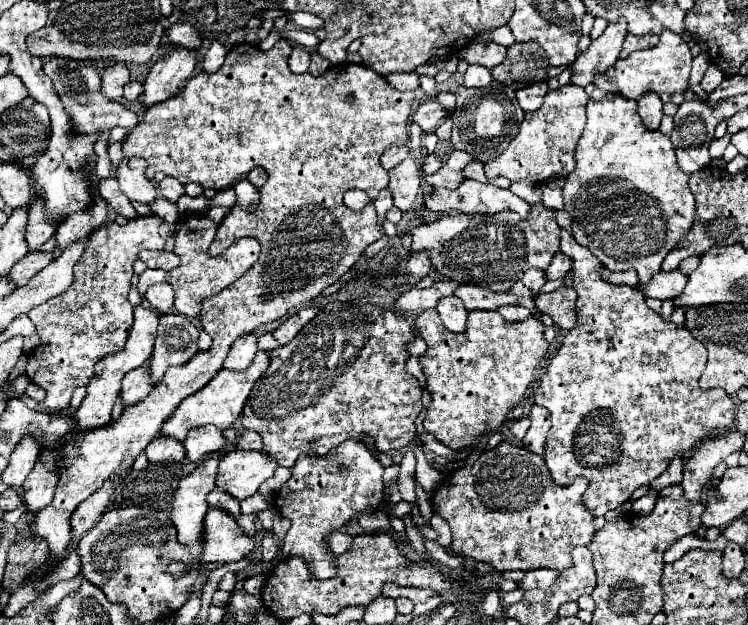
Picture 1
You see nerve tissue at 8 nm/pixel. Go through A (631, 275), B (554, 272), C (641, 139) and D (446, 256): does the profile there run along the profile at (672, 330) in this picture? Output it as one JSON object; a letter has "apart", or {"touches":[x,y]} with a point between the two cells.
{"A":{"touches":[613,283]},"B":{"touches":[570,258]},"C":{"touches":[587,249]},"D":{"touches":[560,239]}}

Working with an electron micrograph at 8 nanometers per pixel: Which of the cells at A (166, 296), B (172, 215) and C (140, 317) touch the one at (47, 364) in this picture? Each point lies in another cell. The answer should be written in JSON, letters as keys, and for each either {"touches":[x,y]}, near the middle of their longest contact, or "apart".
{"A":"apart","B":{"touches":[159,217]},"C":{"touches":[116,351]}}

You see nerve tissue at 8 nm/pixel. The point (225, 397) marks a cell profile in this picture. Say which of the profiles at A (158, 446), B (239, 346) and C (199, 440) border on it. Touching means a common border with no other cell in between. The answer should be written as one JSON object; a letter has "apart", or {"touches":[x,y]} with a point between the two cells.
{"A":{"touches":[170,436]},"B":{"touches":[242,369]},"C":{"touches":[200,427]}}

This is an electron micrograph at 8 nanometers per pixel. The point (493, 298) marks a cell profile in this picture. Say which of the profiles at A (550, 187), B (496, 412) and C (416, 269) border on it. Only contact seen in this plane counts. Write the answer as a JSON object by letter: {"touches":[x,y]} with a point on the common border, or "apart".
{"A":"apart","B":{"touches":[483,310]},"C":"apart"}

